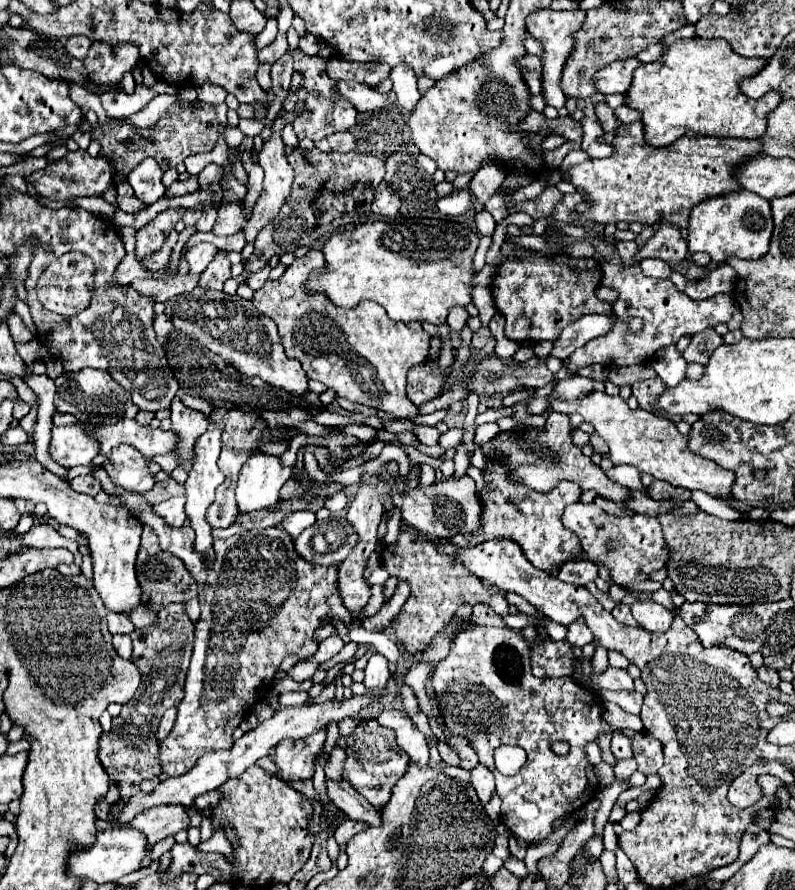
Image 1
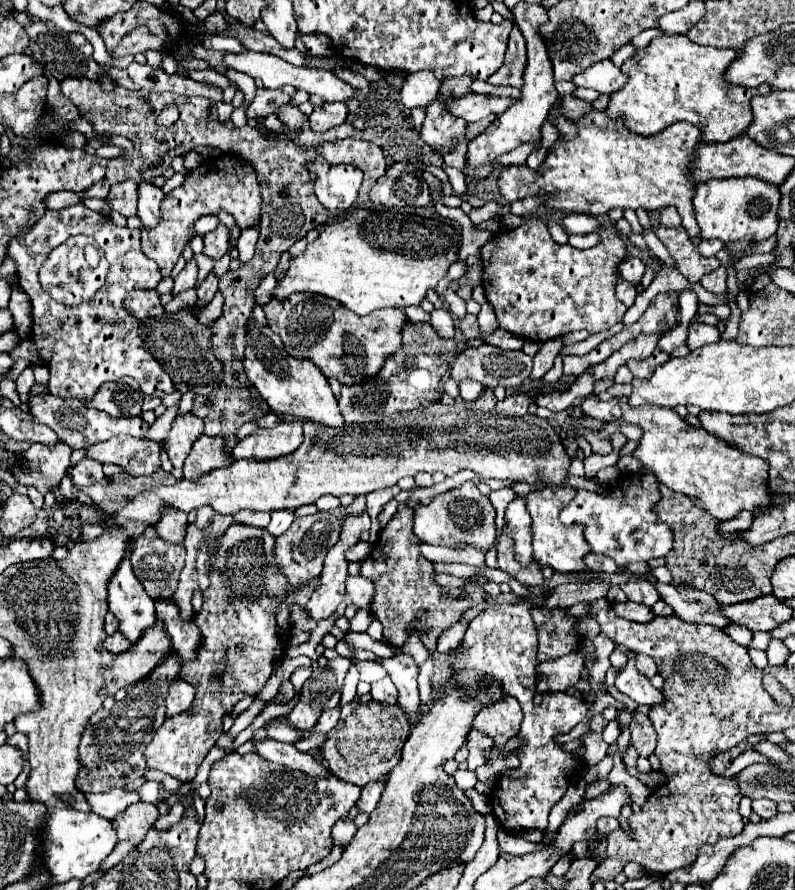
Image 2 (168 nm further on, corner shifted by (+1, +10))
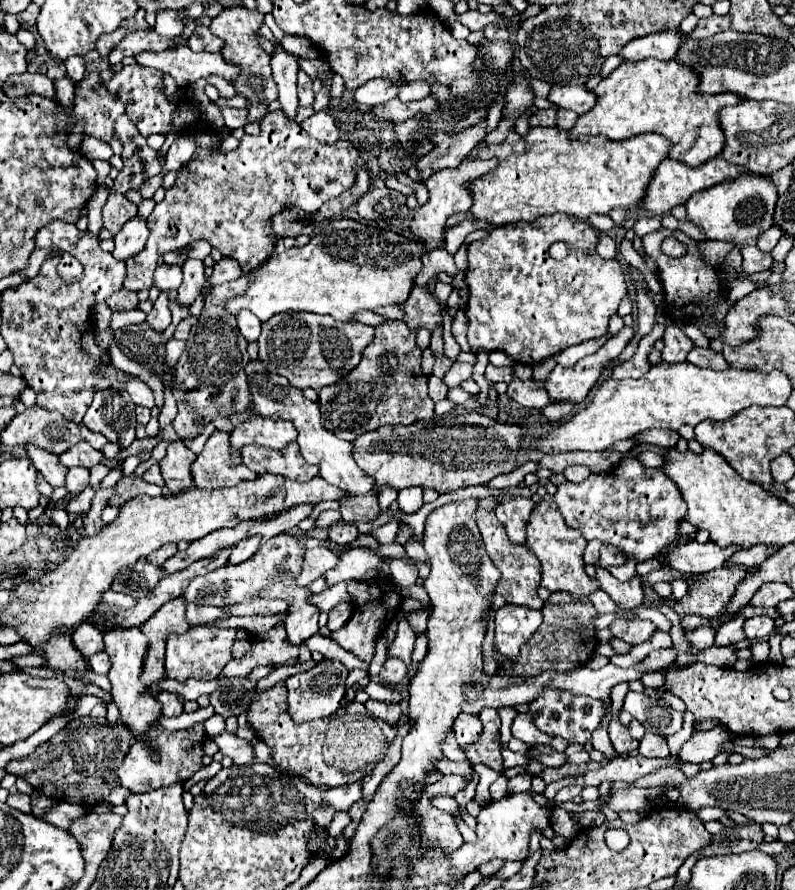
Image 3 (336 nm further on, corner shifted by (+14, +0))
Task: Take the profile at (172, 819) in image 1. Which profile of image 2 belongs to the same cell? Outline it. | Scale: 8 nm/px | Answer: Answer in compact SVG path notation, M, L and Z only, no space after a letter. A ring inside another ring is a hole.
M146 802L130 804L126 810L122 810L122 814L118 814L118 818L112 818L110 822L118 834L118 846L114 846L114 852L106 856L106 862L102 862L98 872L106 872L108 868L116 866L132 848L136 848L144 840L156 818L158 808Z

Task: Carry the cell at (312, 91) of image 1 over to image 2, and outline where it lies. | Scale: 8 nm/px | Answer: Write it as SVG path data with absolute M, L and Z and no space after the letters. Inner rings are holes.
M324 102L316 106L310 114L310 126L314 132L326 132L334 126L344 124L348 118L348 108L344 102Z

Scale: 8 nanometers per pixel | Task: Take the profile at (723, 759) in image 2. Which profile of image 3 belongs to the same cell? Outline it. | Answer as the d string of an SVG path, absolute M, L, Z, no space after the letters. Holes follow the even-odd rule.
M627 756L627 758L613 758L605 768L585 772L579 776L577 784L579 786L599 786L603 782L613 782L613 780L623 780L623 782L635 782L659 768L681 768L683 760L679 756L667 756L667 758L643 758L643 756Z

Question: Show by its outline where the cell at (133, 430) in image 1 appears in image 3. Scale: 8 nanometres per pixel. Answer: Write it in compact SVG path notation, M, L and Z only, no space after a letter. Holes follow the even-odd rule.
M33 406L33 408L27 408L25 412L17 414L11 420L11 424L7 424L7 428L1 432L1 442L7 446L23 446L25 442L31 442L31 444L39 444L39 448L59 456L77 442L89 442L93 448L101 450L105 446L107 438L97 432L91 432L89 428L85 428L85 424L73 424L73 422L65 420L59 412L49 412L41 406Z

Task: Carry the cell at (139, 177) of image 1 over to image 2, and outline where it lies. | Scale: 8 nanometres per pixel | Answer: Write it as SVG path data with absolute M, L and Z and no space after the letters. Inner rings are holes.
M152 182L138 184L138 192L138 218L142 222L142 228L156 228L160 222L160 202L164 198L164 192Z

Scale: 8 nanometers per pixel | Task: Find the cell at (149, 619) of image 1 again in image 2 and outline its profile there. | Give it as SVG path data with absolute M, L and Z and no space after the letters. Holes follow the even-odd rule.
M156 602L156 614L158 614L158 620L164 622L166 626L166 632L170 634L172 642L174 642L174 650L176 654L188 662L188 660L194 660L196 658L196 652L200 648L200 630L198 626L190 620L182 620L180 618L180 610L174 606L174 604L166 604L166 602Z

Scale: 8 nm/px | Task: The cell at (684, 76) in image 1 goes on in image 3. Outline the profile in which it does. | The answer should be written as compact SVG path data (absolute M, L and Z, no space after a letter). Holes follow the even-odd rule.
M645 58L639 62L621 62L607 78L603 78L593 88L593 94L597 96L597 104L589 112L579 116L577 124L571 130L571 138L579 138L581 134L585 134L585 136L603 134L611 140L627 140L627 138L633 138L643 132L655 132L655 134L663 134L665 138L669 138L673 142L669 158L681 160L689 166L699 166L699 164L719 156L725 146L725 134L719 124L721 108L739 104L743 98L735 96L735 94L715 94L715 96L699 94L697 86L699 86L699 74L693 68L689 68L677 60L661 62L657 58Z

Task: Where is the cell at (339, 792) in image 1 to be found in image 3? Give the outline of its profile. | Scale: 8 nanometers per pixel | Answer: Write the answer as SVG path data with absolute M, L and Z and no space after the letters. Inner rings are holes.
M227 732L215 736L213 740L217 742L223 756L229 756L233 760L233 764L241 766L241 764L253 764L255 762L255 752L253 752L251 742L239 738L239 736L227 734Z

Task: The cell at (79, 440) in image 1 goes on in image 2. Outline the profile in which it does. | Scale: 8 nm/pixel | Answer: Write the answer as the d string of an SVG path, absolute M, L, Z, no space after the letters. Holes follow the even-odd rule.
M58 442L56 446L32 444L26 452L22 452L22 458L26 458L30 466L26 466L26 470L18 470L18 474L12 476L18 484L34 486L38 492L46 494L50 492L50 486L58 486L60 480L66 476L70 454L72 448L64 442Z

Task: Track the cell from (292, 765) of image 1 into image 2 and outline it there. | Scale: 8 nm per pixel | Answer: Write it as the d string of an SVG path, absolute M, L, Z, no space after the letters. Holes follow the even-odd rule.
M336 656L326 666L316 666L310 680L304 682L296 706L286 716L288 722L302 732L312 732L320 714L340 704L344 676L350 666L352 660L346 656Z

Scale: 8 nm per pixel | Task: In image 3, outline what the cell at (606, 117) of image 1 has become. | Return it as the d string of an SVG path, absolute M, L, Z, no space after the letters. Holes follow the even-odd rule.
M547 108L547 110L535 110L529 118L531 128L535 126L555 126L557 124L557 110L555 108Z

